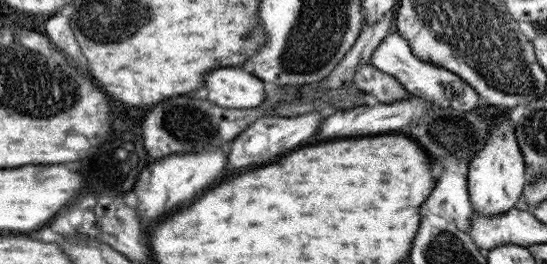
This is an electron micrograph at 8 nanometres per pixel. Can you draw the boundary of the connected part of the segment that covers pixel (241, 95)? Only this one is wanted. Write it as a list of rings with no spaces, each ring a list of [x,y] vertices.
[[[220,67],[204,75],[208,101],[225,108],[246,109],[261,105],[266,83],[238,67]]]

